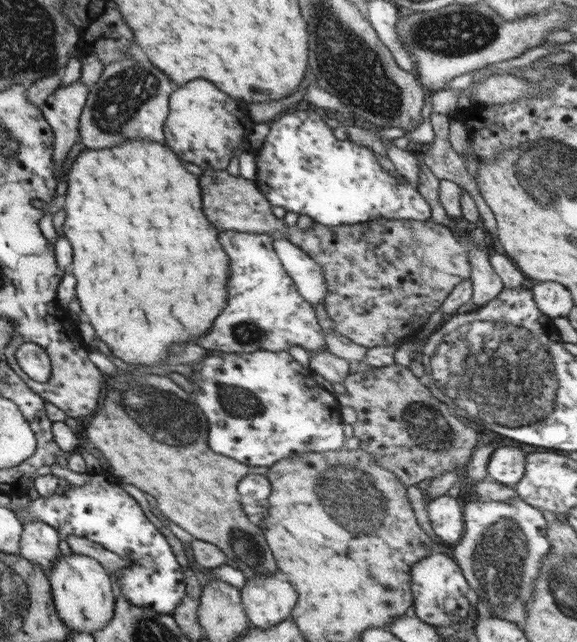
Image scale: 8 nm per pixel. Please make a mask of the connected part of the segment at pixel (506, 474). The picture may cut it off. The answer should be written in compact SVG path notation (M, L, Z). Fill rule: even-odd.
M495 448L487 462L487 473L496 482L515 485L524 476L526 455L520 448Z

